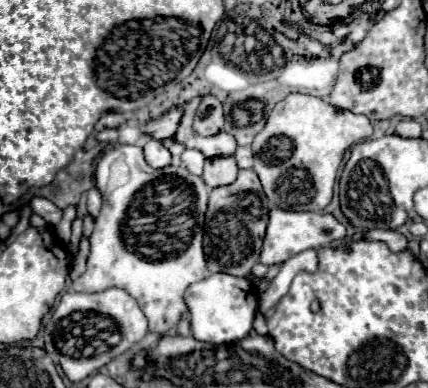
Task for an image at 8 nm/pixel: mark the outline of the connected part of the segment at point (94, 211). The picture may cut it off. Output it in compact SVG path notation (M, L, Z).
M91 188L89 190L89 196L87 196L87 210L89 210L89 216L97 216L99 214L99 208L101 208L101 194L95 190L95 188Z

